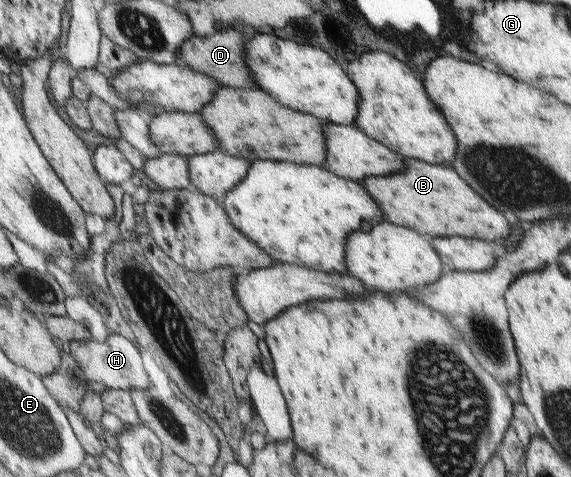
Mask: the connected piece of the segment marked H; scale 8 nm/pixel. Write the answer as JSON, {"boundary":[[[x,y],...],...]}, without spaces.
{"boundary":[[[110,334],[104,342],[96,341],[72,341],[70,351],[79,362],[85,377],[90,382],[103,384],[106,389],[122,389],[132,391],[134,389],[147,389],[152,385],[148,372],[142,368],[142,354],[130,340],[118,334]]]}

